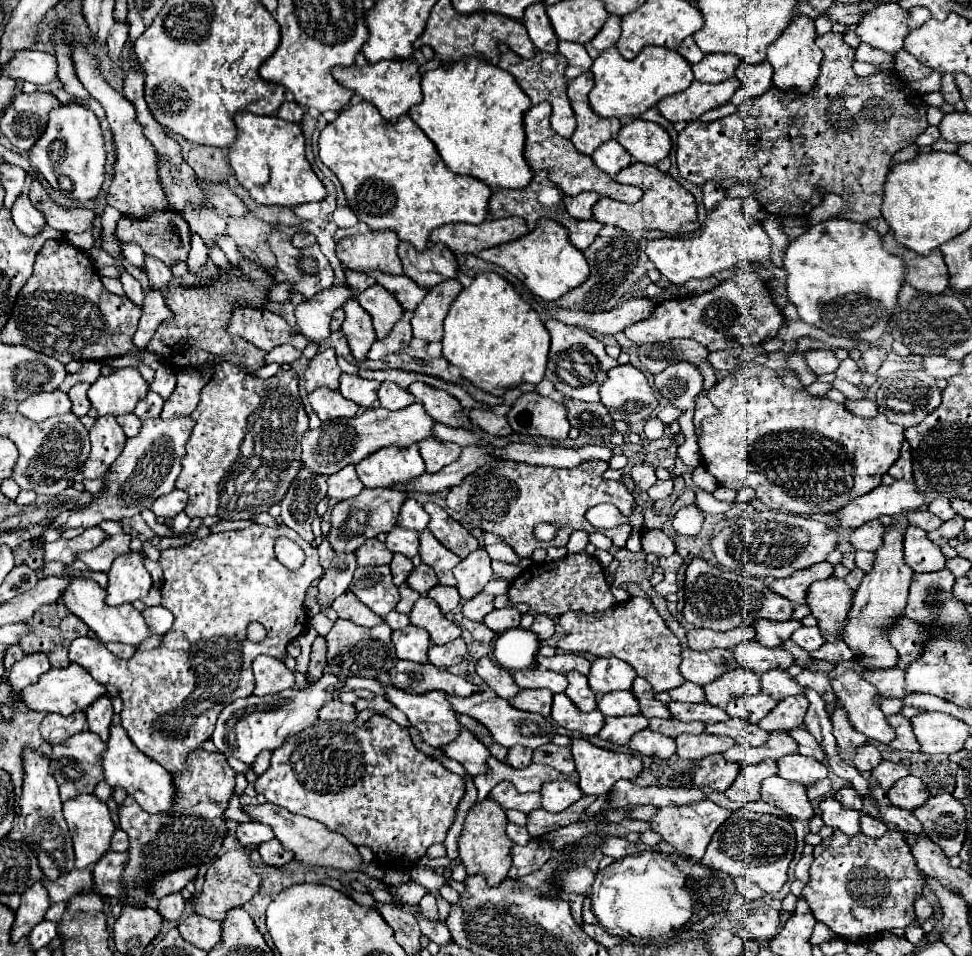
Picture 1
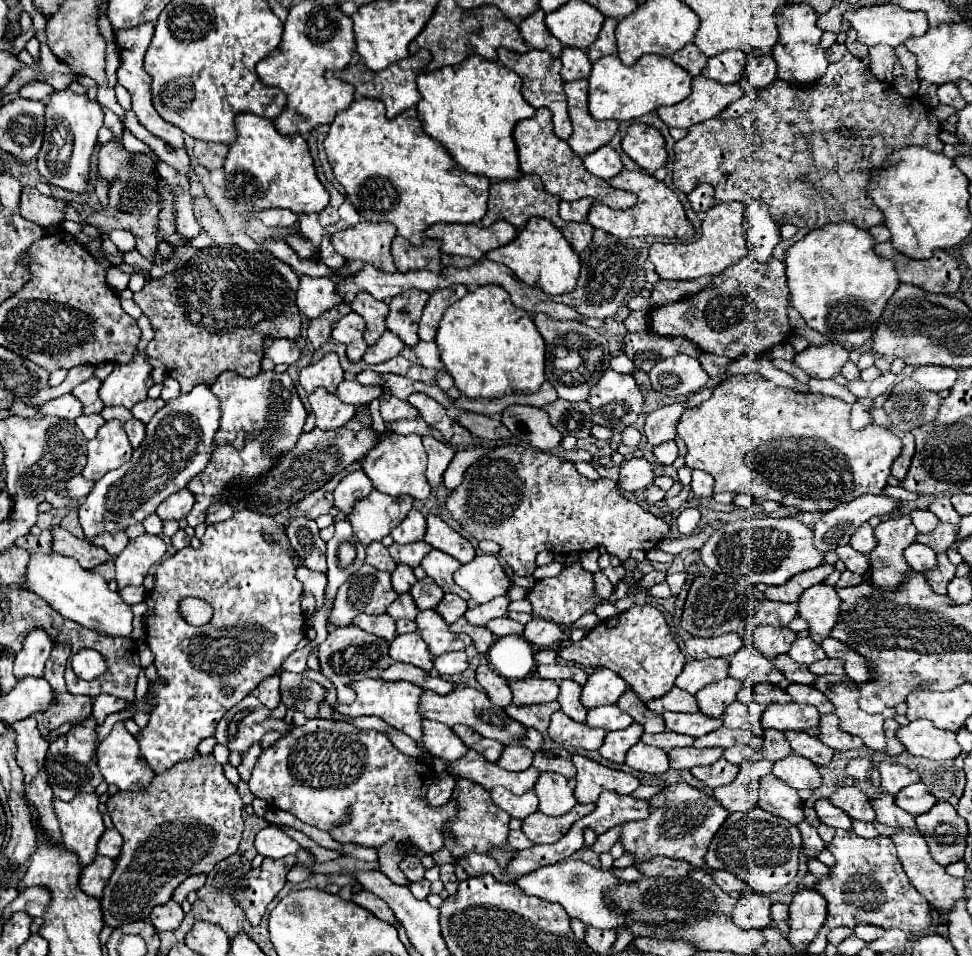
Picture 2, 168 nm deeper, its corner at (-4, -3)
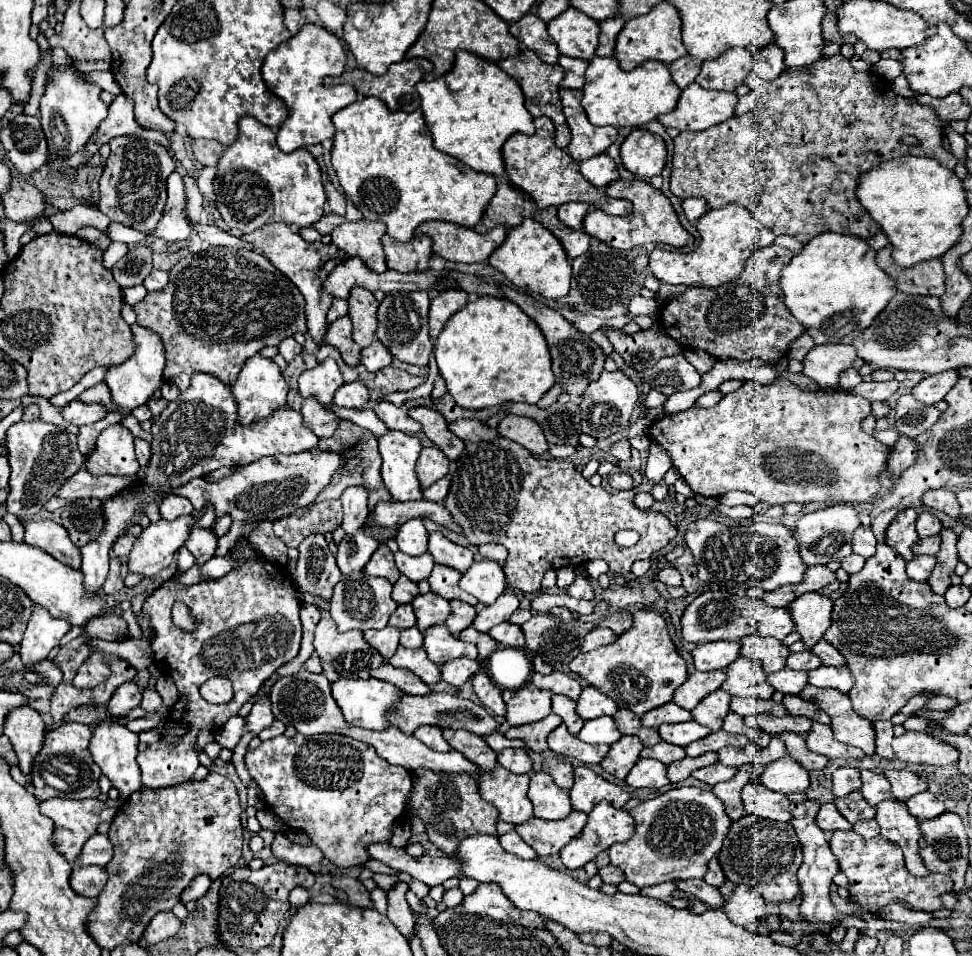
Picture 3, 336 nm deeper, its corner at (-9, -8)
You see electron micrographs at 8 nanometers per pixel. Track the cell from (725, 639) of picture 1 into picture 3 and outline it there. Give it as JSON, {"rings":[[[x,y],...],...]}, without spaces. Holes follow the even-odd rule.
{"rings":[[[705,642],[697,644],[691,654],[695,660],[695,670],[719,670],[735,662],[739,656],[739,642]]]}

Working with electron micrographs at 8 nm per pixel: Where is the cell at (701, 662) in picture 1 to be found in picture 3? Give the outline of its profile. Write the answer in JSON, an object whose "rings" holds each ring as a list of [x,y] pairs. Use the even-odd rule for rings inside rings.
{"rings":[[[725,670],[711,672],[693,672],[683,686],[677,688],[673,702],[685,710],[693,710],[707,694],[721,688],[725,680]]]}

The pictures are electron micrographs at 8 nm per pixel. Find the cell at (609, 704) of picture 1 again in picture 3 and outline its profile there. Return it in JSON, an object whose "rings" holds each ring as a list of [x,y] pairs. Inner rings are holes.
{"rings":[[[601,716],[583,724],[579,736],[587,744],[613,744],[621,738],[621,732],[615,728],[611,716]]]}

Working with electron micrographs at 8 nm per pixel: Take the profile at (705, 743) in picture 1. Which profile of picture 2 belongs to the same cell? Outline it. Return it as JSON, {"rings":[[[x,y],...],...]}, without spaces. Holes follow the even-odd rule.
{"rings":[[[676,747],[670,753],[670,765],[674,769],[692,769],[694,765],[712,765],[724,755],[722,747],[696,749],[696,747]]]}

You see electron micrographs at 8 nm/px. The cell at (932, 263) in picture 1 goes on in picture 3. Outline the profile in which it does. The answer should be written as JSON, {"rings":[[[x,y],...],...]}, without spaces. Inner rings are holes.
{"rings":[[[885,246],[877,252],[877,264],[895,280],[899,292],[911,296],[941,296],[945,292],[945,272],[939,258],[901,268],[891,258],[891,246]]]}

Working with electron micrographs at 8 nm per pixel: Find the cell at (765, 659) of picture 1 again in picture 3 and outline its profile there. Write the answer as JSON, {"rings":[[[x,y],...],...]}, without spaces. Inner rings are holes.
{"rings":[[[739,656],[729,668],[727,668],[727,678],[721,684],[725,692],[731,696],[751,696],[751,698],[771,698],[775,692],[767,684],[767,674],[761,670],[759,662],[751,658]]]}

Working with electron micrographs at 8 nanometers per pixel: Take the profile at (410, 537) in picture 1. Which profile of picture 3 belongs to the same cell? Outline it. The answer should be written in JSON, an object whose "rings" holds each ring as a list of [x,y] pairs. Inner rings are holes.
{"rings":[[[397,552],[395,554],[395,564],[397,564],[399,572],[405,574],[409,580],[421,582],[421,580],[427,580],[429,578],[435,562],[429,556],[429,552],[425,552],[423,556],[407,556],[403,552]]]}

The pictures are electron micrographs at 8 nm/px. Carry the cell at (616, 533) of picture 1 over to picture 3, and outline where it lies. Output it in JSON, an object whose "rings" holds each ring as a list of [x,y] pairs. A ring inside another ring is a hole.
{"rings":[[[495,438],[491,442],[465,442],[465,450],[457,460],[457,470],[451,474],[451,488],[445,498],[445,508],[451,512],[453,520],[463,528],[469,544],[499,542],[509,550],[503,572],[507,586],[519,592],[537,592],[541,578],[547,570],[561,566],[581,566],[593,558],[601,558],[609,564],[609,572],[617,576],[627,576],[635,560],[651,558],[669,540],[675,538],[677,528],[667,520],[665,514],[653,510],[639,510],[633,506],[633,490],[607,492],[603,486],[591,486],[581,472],[567,460],[545,460],[527,452],[523,446],[507,440]],[[617,530],[635,530],[641,538],[631,548],[621,548],[615,542]]]}

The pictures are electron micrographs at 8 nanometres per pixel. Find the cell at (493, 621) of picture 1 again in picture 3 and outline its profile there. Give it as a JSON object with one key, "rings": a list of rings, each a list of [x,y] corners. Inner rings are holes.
{"rings":[[[503,622],[503,624],[497,624],[495,628],[489,630],[491,638],[497,640],[501,646],[517,646],[517,648],[523,648],[525,646],[525,636],[521,632],[519,626],[511,624],[511,622]]]}

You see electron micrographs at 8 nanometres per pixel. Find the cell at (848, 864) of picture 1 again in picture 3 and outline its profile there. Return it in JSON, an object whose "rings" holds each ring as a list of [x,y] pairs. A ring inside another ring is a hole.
{"rings":[[[837,830],[833,832],[829,844],[831,844],[831,852],[837,856],[841,864],[841,870],[849,878],[851,902],[855,902],[865,912],[875,912],[877,908],[883,908],[895,900],[905,900],[915,910],[933,912],[943,908],[941,894],[953,888],[953,880],[947,874],[927,874],[923,878],[909,874],[905,868],[901,848],[881,834],[875,838],[863,838],[853,830],[849,832]]]}

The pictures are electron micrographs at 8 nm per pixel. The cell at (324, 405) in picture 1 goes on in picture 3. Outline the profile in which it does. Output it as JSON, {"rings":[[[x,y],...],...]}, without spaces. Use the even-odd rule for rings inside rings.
{"rings":[[[311,398],[303,400],[301,416],[307,428],[311,428],[317,438],[331,438],[339,424],[339,418],[333,412],[325,410],[317,400],[311,400]]]}

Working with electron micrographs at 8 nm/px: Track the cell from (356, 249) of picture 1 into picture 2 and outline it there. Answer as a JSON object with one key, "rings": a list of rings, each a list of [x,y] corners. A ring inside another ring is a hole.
{"rings":[[[358,223],[356,227],[334,233],[330,239],[336,253],[346,261],[360,259],[380,271],[396,273],[396,265],[390,253],[394,237],[396,227],[392,223]]]}

